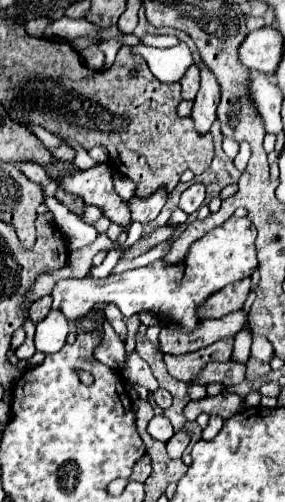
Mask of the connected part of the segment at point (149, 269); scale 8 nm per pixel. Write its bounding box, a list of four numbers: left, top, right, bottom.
[51,216,257,332]

